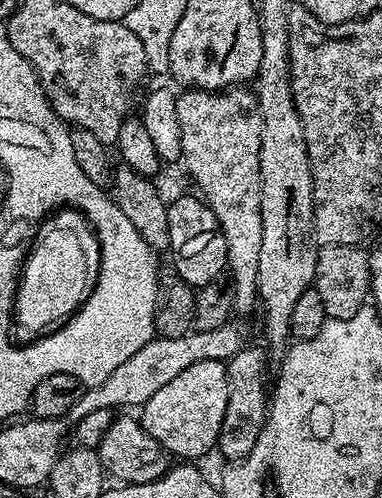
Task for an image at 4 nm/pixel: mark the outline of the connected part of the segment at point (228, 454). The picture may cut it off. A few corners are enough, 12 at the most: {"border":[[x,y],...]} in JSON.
{"border":[[262,346],[226,360],[229,401],[217,451],[244,459],[269,410]]}

